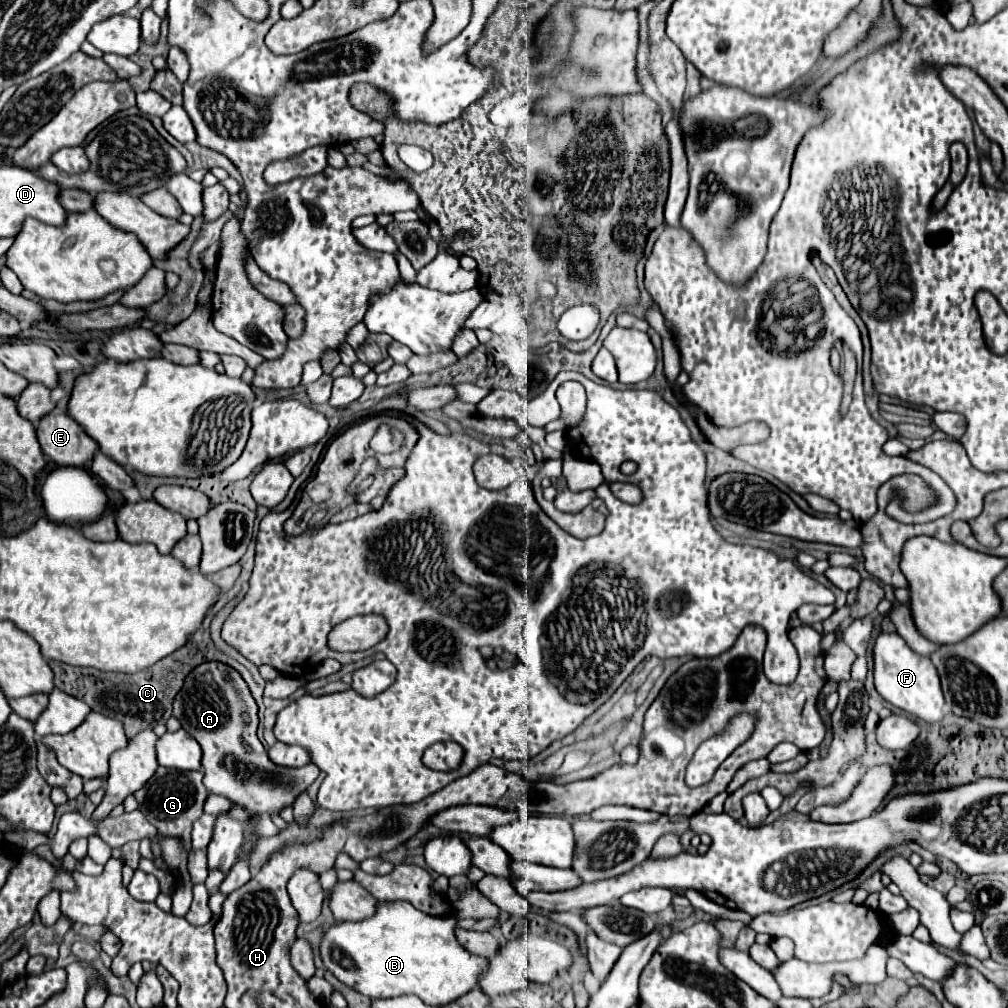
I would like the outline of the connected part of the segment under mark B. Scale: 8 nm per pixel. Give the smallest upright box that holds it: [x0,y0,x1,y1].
[320,901,486,1007]

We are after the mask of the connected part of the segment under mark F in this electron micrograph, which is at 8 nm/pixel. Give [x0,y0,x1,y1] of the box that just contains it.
[874,633,944,721]

